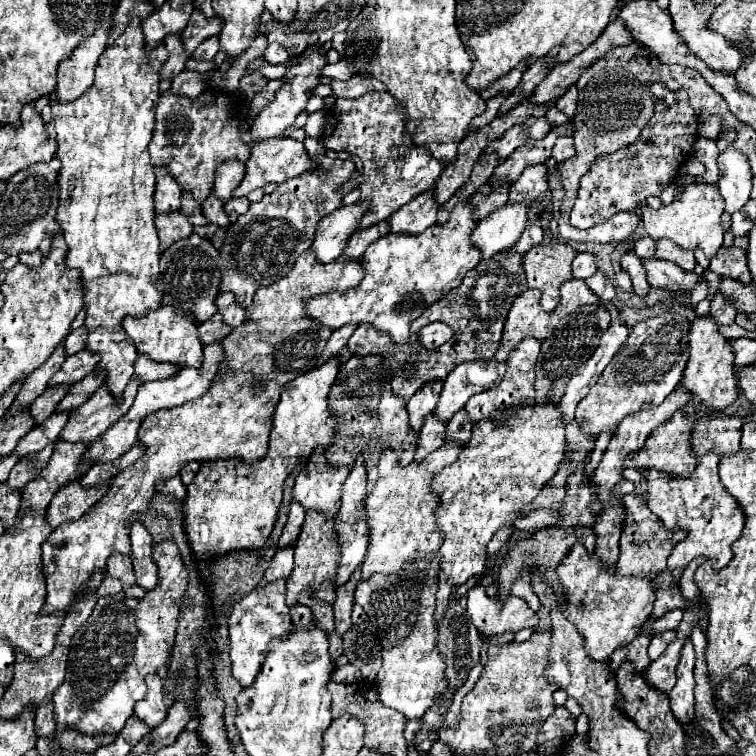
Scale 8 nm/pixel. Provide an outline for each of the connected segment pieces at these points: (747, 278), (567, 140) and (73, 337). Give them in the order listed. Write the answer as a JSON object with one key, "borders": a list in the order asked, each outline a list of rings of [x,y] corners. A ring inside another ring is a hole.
{"borders":[[[[721,248],[713,260],[705,260],[705,266],[713,272],[717,272],[719,276],[727,276],[733,280],[741,280],[743,284],[751,282],[751,274],[747,268],[747,258],[745,258],[745,250],[741,248]]],[[[561,136],[557,138],[555,146],[553,146],[553,158],[557,162],[563,162],[567,158],[575,156],[575,148],[573,148],[573,138],[571,136]]],[[[81,326],[81,328],[77,328],[77,330],[73,330],[67,338],[65,338],[65,342],[63,342],[63,348],[65,348],[65,354],[75,354],[75,352],[79,352],[79,350],[83,350],[85,348],[85,338],[87,338],[87,330],[85,330],[85,326]]]]}

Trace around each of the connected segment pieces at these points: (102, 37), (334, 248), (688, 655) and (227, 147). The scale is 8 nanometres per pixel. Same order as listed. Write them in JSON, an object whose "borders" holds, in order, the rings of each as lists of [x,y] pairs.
{"borders":[[[[101,22],[93,36],[83,40],[69,60],[63,60],[57,68],[57,86],[55,98],[57,102],[73,102],[93,84],[93,72],[99,56],[105,50],[107,32],[111,22]]],[[[355,202],[351,206],[341,206],[337,208],[337,212],[321,218],[321,224],[317,226],[317,236],[309,248],[319,262],[329,264],[341,256],[349,236],[357,230],[357,222],[365,208],[365,202]]],[[[685,642],[683,648],[681,648],[679,664],[677,664],[677,684],[667,694],[669,700],[671,700],[671,710],[681,724],[693,720],[693,704],[695,704],[693,702],[693,690],[695,690],[693,670],[695,670],[693,644]]],[[[210,89],[203,91],[203,94],[199,94],[197,100],[173,96],[171,92],[163,92],[161,98],[159,98],[159,104],[157,104],[157,110],[155,110],[155,132],[153,132],[153,138],[151,138],[151,144],[149,144],[151,164],[167,168],[169,174],[181,186],[181,190],[189,192],[199,204],[203,204],[207,200],[207,196],[211,194],[213,174],[225,160],[237,159],[246,163],[249,159],[251,148],[239,136],[237,122],[229,120],[229,114],[233,110],[235,110],[235,106],[231,104],[231,94],[225,92],[225,96],[223,96],[223,94],[214,93]]]]}

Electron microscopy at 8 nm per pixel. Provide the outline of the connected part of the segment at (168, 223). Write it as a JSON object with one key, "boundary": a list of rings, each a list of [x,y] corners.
{"boundary":[[[167,212],[167,214],[157,214],[155,216],[155,226],[161,242],[161,252],[167,250],[171,244],[175,244],[181,238],[187,238],[193,232],[193,224],[187,220],[185,214],[181,212]]]}

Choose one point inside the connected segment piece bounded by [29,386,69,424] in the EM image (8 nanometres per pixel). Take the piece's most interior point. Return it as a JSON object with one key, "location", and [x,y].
{"location":[44,406]}

